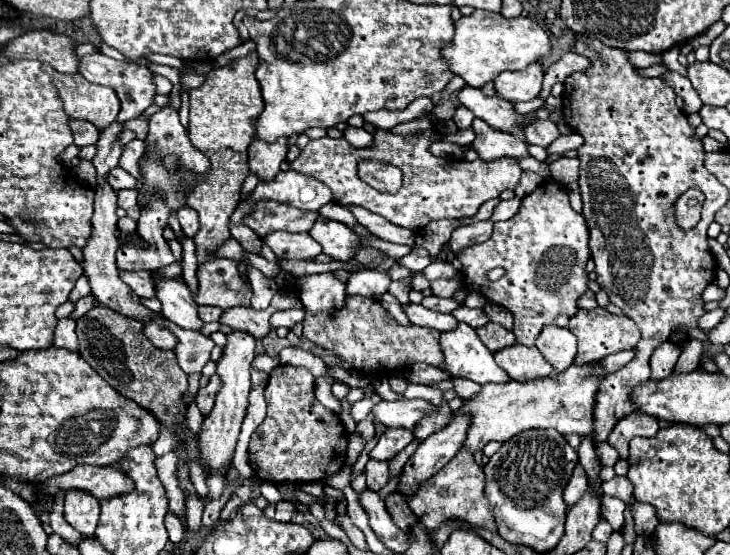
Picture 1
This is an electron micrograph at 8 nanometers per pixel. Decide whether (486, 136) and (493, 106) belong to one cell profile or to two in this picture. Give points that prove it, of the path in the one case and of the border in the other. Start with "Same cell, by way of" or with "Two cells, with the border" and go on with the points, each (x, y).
Two cells, with the border (476, 117), (487, 122), (495, 130), (519, 135), (523, 138)

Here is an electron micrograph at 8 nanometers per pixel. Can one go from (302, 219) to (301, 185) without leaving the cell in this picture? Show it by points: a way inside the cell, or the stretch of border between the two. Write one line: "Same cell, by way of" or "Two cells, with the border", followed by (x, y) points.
Two cells, with the border (248, 214), (250, 209), (253, 209), (254, 205), (262, 199), (271, 199), (276, 201), (276, 203), (290, 204), (301, 210), (319, 211)

